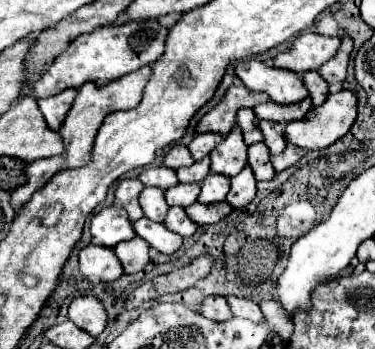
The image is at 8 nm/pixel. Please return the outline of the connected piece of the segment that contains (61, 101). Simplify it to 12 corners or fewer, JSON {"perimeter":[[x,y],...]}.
{"perimeter":[[77,90],[37,100],[51,130],[61,128]]}

